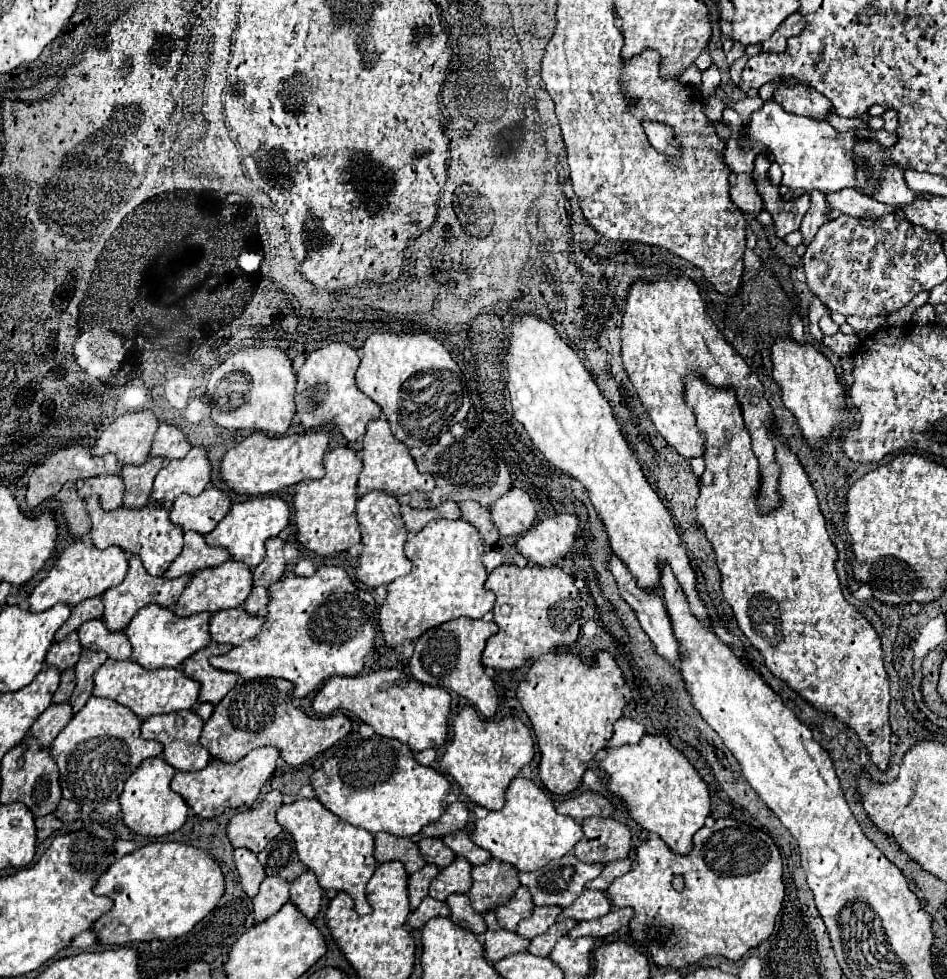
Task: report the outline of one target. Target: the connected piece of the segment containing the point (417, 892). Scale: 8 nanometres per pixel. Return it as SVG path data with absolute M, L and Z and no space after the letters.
M427 864L425 868L421 868L419 872L409 876L409 900L411 900L411 910L415 910L419 906L419 902L427 896L429 892L429 884L431 880L439 874L439 866L435 864Z

